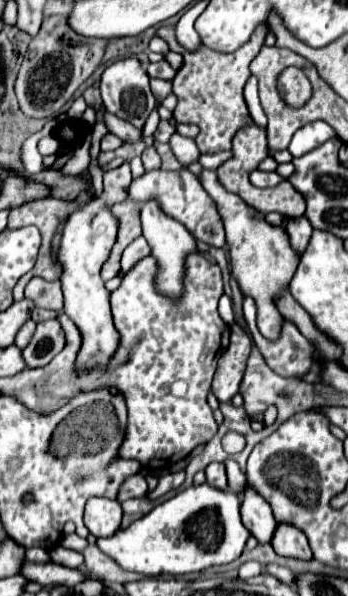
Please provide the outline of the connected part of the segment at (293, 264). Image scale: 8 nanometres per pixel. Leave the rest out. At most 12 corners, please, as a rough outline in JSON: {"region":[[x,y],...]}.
{"region":[[201,184],[225,224],[231,278],[257,304],[257,328],[277,340],[277,298],[299,266],[289,234],[223,190]]}

